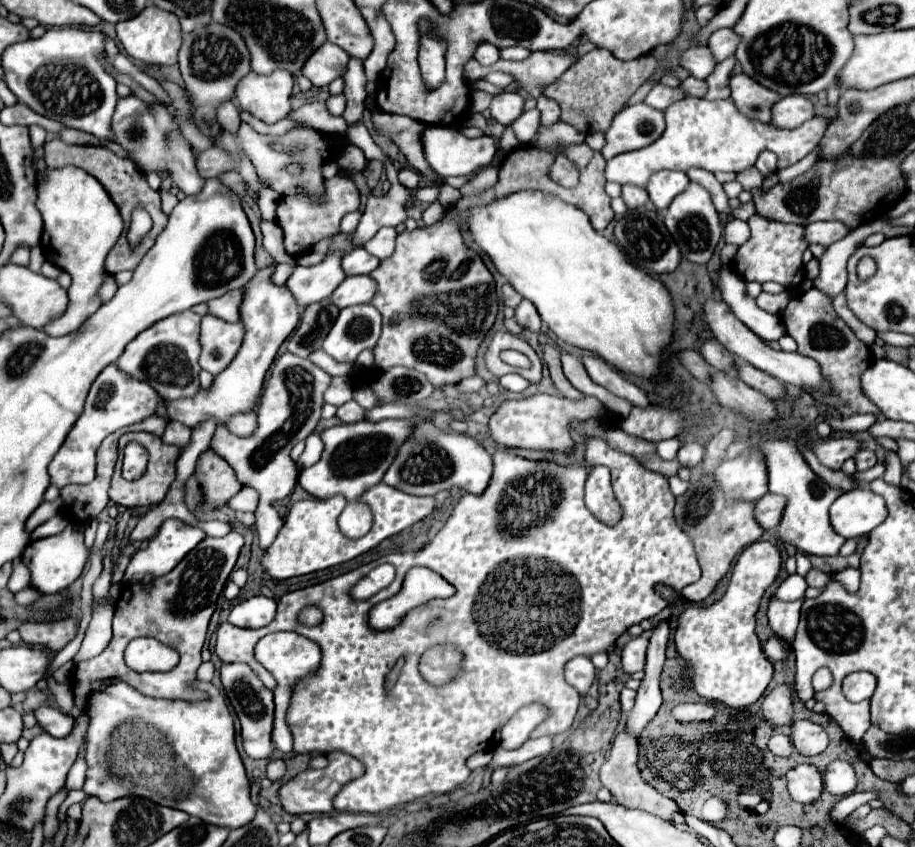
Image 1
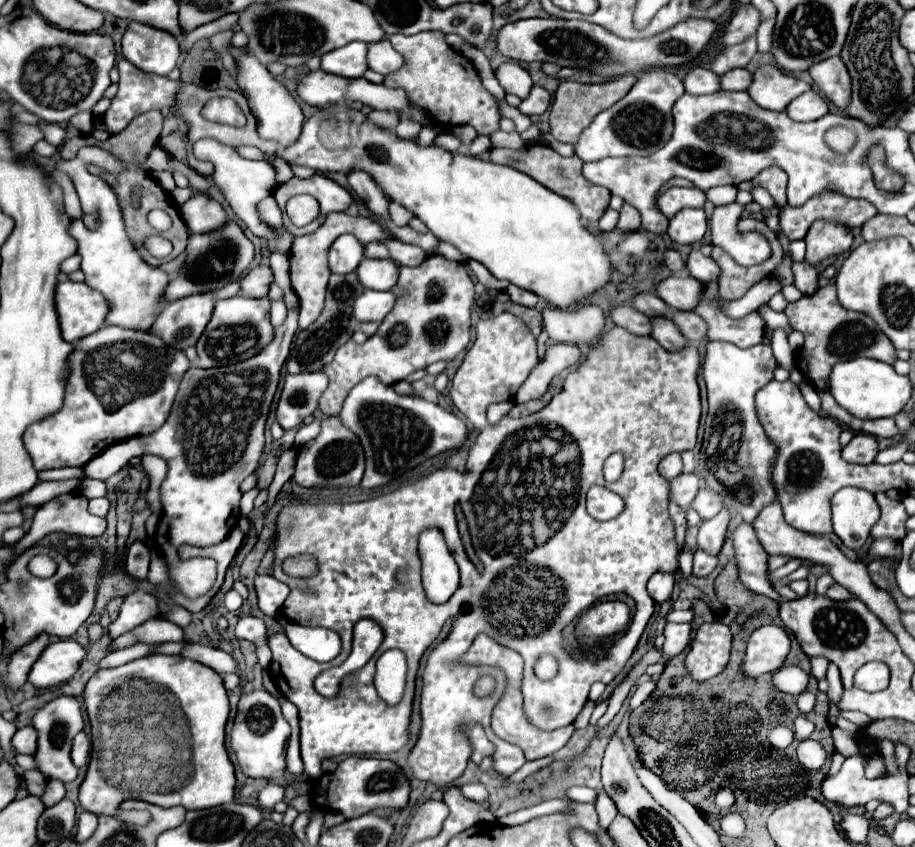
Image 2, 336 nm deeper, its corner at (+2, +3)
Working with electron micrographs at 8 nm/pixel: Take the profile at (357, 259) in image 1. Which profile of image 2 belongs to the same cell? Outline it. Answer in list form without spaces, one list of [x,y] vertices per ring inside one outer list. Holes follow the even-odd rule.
[[[370,242],[364,246],[364,254],[368,258],[386,258],[388,256],[388,248],[384,242]]]

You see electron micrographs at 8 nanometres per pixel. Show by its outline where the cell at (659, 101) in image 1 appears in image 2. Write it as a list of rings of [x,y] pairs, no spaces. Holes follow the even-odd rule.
[[[692,68],[684,78],[684,88],[690,94],[714,94],[720,90],[720,76],[706,68]]]

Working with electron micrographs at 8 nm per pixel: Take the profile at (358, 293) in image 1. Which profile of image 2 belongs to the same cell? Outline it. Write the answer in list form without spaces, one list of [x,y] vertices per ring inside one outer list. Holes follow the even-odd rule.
[[[364,258],[356,272],[364,288],[392,290],[398,282],[398,268],[400,268],[398,262],[392,258],[384,258],[384,260]]]

